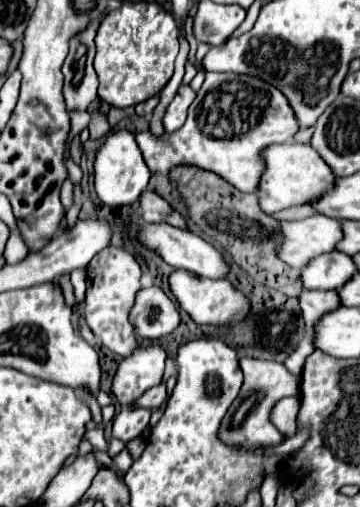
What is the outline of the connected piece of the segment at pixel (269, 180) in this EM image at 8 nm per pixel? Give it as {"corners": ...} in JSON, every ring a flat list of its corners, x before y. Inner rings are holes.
{"corners":[[288,143,288,145,270,145,264,153,264,161,268,165,258,197,260,205,266,213,278,213,282,209,290,209,294,205,310,205,330,193,336,185,336,175,330,165,312,149,310,145,302,143]]}

